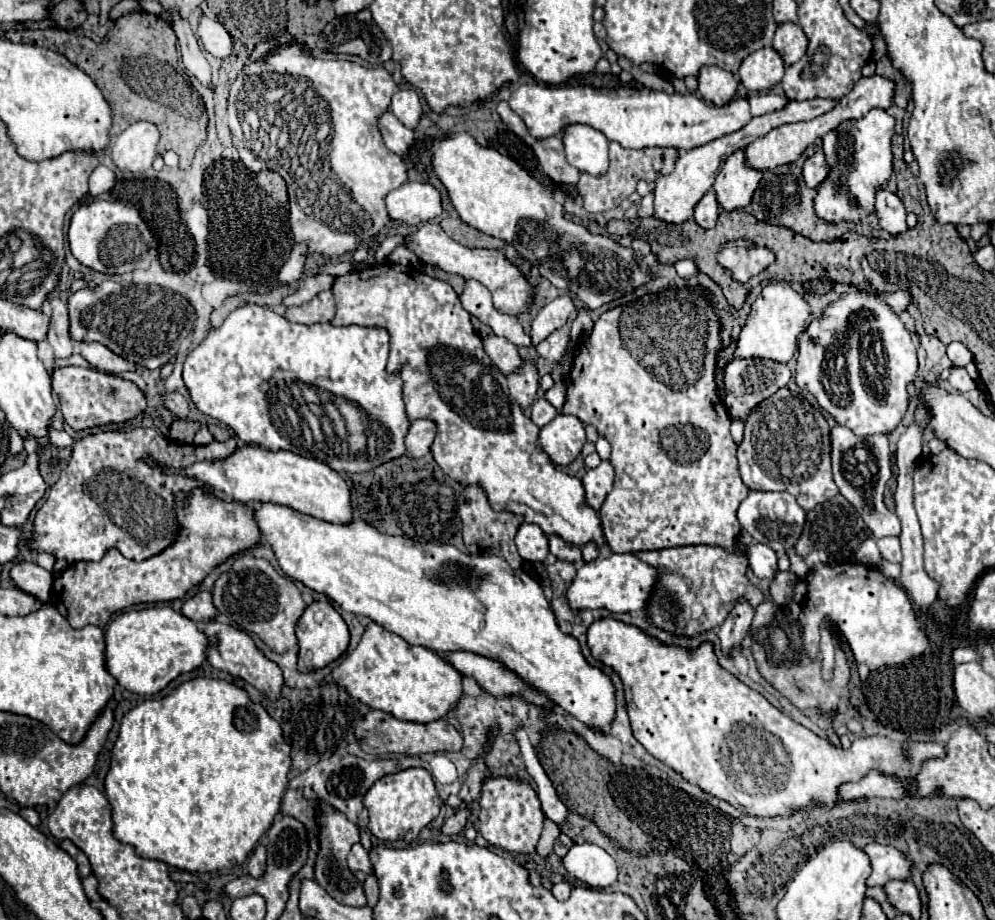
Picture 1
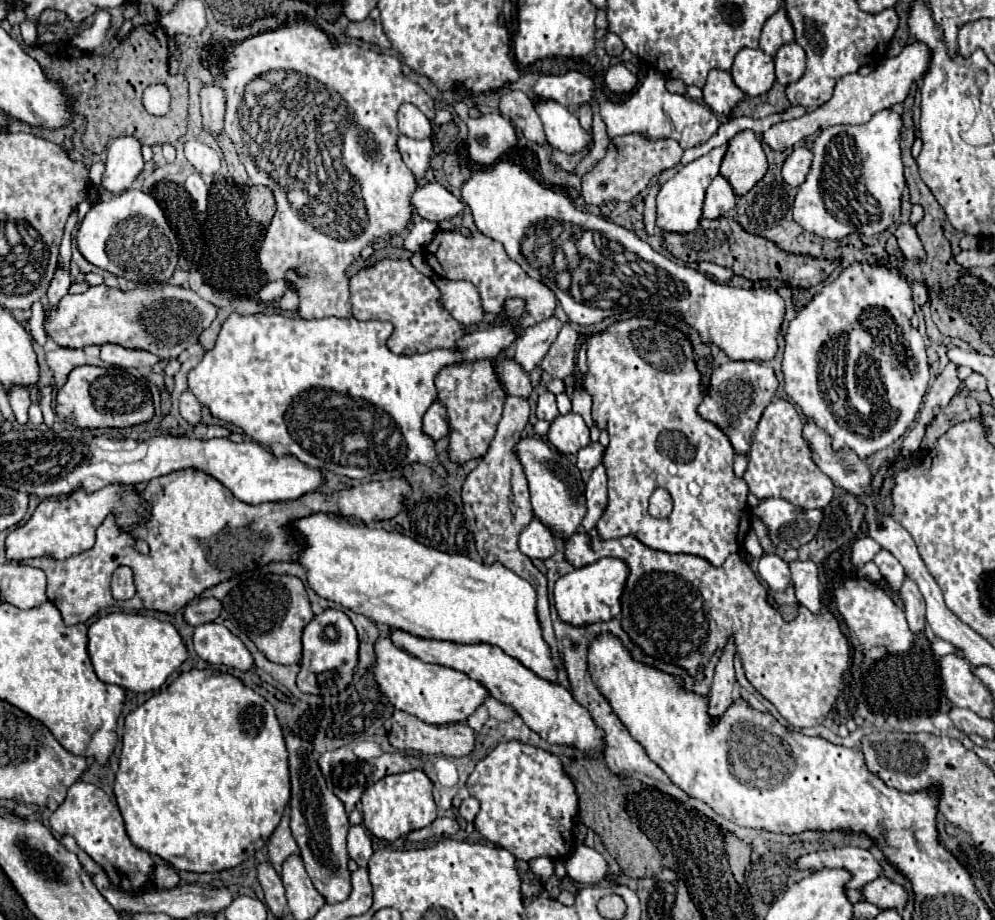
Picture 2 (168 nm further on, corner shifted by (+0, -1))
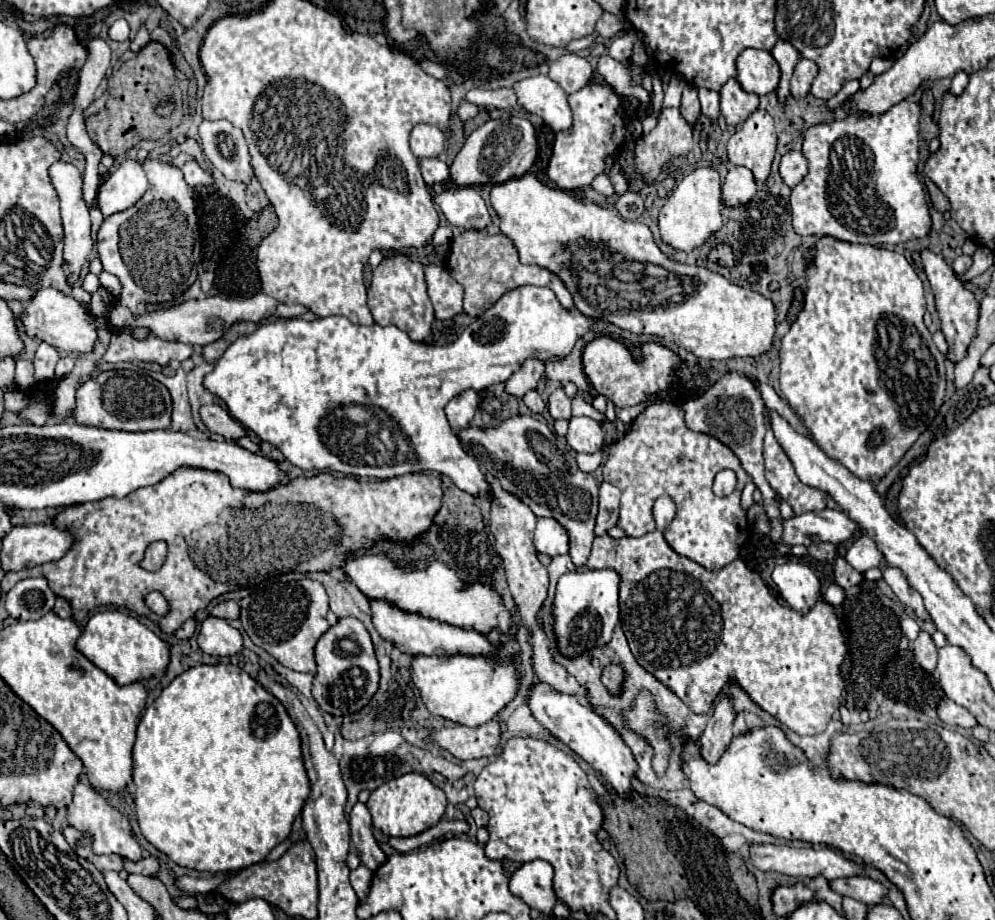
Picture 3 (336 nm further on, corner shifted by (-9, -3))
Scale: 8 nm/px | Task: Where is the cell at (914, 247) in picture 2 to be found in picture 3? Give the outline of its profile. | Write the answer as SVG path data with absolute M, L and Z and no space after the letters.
M925 250L921 252L921 260L923 260L923 270L931 282L931 290L933 290L933 296L935 296L935 306L937 306L937 314L939 314L939 320L941 320L941 332L947 340L947 360L951 364L957 364L959 360L963 360L963 356L967 356L967 348L971 344L971 340L975 338L975 332L977 332L977 322L979 322L979 300L975 298L975 294L971 290L965 288L965 284L955 276L953 268L949 268L949 264Z

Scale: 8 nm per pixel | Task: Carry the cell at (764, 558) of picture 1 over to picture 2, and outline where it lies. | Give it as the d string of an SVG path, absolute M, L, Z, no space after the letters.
M774 552L764 554L758 562L758 574L760 578L774 590L774 592L782 592L788 584L792 584L790 580L790 570L788 564Z

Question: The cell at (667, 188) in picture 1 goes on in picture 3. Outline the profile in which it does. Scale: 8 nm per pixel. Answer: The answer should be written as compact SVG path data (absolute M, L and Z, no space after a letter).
M697 168L687 174L679 186L669 194L665 206L659 212L659 230L661 240L673 250L691 252L703 246L709 236L713 236L723 226L721 216L721 180L719 172L713 168Z

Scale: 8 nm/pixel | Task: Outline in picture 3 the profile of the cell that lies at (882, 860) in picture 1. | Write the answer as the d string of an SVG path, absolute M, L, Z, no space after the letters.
M751 844L749 856L753 866L759 870L773 870L787 876L795 876L795 878L813 878L817 874L823 874L827 880L835 880L835 878L849 878L849 876L861 874L859 864L845 860L837 850L831 850L831 848L815 850L815 848L791 848L791 846L779 846L779 844Z

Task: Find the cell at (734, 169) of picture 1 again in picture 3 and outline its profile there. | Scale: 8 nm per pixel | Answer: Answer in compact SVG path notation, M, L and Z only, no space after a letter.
M755 110L743 124L737 126L737 132L729 138L729 162L749 168L755 180L761 184L769 176L771 162L775 158L775 146L777 134L771 114L765 110Z

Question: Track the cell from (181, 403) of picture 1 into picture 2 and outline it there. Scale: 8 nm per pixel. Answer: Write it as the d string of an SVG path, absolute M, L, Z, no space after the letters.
M184 392L180 396L180 414L188 424L196 426L200 422L200 416L202 416L200 410L202 410L202 406L200 406L200 402L196 400L196 396L192 392Z

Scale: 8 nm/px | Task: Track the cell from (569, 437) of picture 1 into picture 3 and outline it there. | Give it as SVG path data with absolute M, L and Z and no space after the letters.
M581 416L581 418L571 418L569 420L569 432L567 432L567 442L575 452L597 452L603 446L603 430L601 424Z

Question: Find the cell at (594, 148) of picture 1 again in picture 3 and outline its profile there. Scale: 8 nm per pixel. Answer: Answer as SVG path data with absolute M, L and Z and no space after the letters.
M547 74L531 76L513 84L517 102L523 110L537 114L555 132L571 126L571 108L563 88Z

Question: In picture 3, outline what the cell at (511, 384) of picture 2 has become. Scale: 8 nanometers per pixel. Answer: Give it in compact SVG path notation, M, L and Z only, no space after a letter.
M531 390L531 392L527 392L525 396L523 396L523 402L525 402L525 406L533 412L533 414L541 414L543 410L545 410L545 404L543 404L543 398L535 392L535 390Z

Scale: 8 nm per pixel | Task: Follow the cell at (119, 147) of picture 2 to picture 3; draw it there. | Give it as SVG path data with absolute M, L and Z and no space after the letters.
M127 160L99 186L97 206L107 218L115 212L131 208L147 192L147 188L149 184L143 166L137 160Z

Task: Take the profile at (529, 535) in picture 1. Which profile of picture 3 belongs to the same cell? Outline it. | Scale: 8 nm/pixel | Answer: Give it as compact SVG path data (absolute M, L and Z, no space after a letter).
M539 518L537 520L533 544L541 554L549 554L549 556L569 552L567 530L557 520L551 520L551 518Z

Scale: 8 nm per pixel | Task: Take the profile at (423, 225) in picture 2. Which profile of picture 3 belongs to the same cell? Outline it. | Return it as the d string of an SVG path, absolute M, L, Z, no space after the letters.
M439 226L439 228L437 228L437 232L433 234L433 246L447 244L447 242L451 242L451 238L453 238L451 228L449 228L449 226Z

